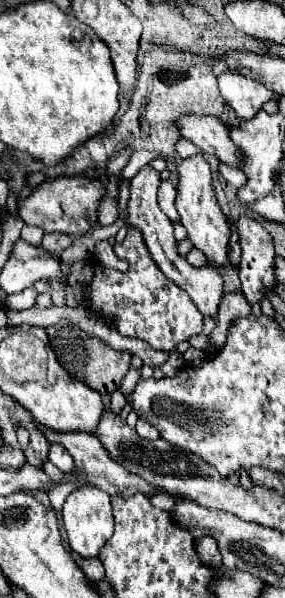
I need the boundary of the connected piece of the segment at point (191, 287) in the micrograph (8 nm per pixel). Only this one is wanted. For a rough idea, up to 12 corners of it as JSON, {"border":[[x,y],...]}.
{"border":[[159,174],[131,180],[123,226],[143,230],[161,272],[199,312],[217,316],[223,278],[193,268],[179,252],[171,220],[157,206]]}

